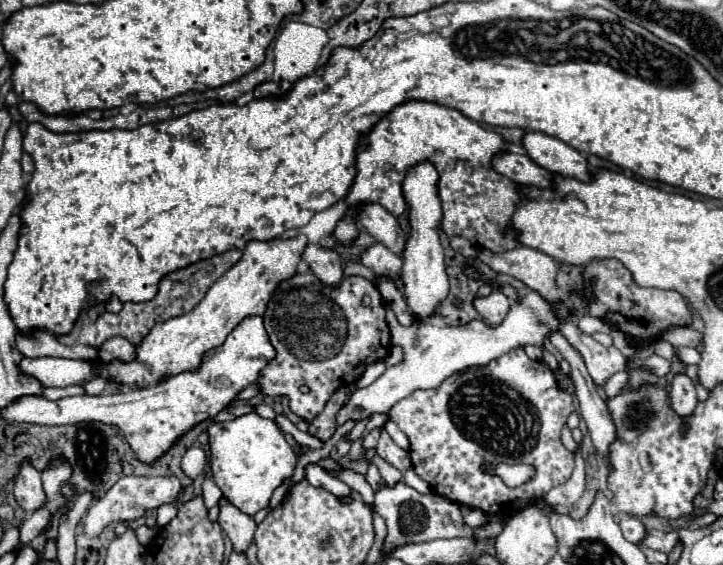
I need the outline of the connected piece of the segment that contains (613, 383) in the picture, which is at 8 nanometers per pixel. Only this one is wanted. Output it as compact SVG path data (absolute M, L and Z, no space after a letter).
M626 370L616 372L616 374L614 374L606 384L604 384L604 392L606 392L606 396L608 396L608 398L618 396L622 390L626 390L628 380L630 380L630 374L628 374Z

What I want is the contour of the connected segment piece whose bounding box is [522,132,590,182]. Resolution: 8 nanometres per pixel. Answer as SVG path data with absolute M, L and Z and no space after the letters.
M526 132L522 136L522 146L540 168L552 174L578 178L582 182L590 180L586 158L566 142L542 132Z

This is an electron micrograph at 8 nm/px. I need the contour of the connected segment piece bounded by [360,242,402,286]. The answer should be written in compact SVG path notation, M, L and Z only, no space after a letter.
M376 242L374 246L366 248L360 254L360 262L368 268L372 268L376 274L388 274L396 280L398 286L402 286L400 280L400 270L402 270L402 260L400 256L396 256L394 252L390 252L388 248L384 248L384 244Z

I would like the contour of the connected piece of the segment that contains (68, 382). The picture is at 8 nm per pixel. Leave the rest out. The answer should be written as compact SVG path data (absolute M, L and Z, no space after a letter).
M298 234L286 240L270 240L270 242L250 242L242 254L242 258L224 274L220 276L202 302L188 314L170 318L166 322L156 324L150 334L136 346L136 358L130 362L124 360L66 360L66 358L22 358L20 372L26 376L34 376L44 388L56 386L72 386L72 384L86 384L92 378L100 376L106 382L118 382L132 390L148 388L160 380L172 378L180 372L196 372L202 364L202 356L224 344L226 336L250 316L262 316L270 294L282 280L288 280L296 274L296 266L306 246L306 236Z

